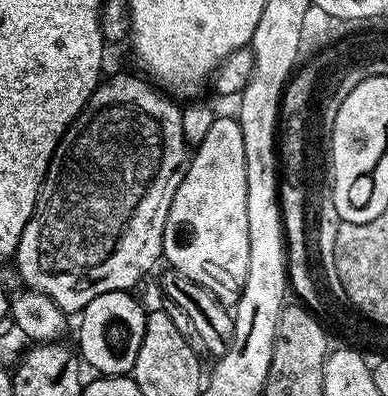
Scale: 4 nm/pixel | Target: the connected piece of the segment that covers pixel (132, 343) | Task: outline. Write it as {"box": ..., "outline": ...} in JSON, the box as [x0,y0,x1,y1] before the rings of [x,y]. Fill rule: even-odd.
{"box":[77,291,147,376],"outline":[[[130,291],[101,294],[85,306],[79,320],[79,344],[77,352],[84,361],[105,376],[125,376],[137,362],[137,350],[141,350],[141,338],[145,338],[147,312],[131,297]]]}

